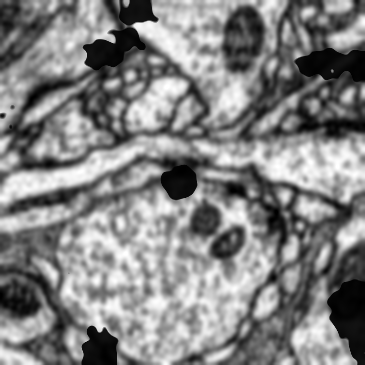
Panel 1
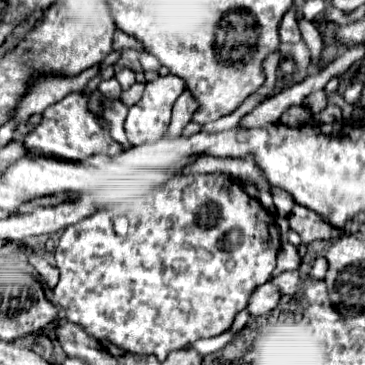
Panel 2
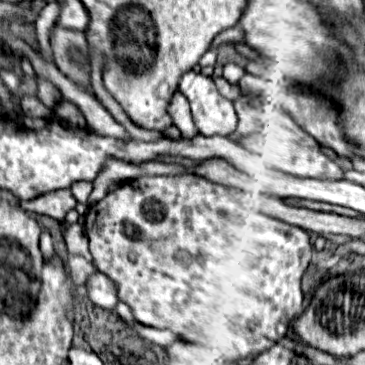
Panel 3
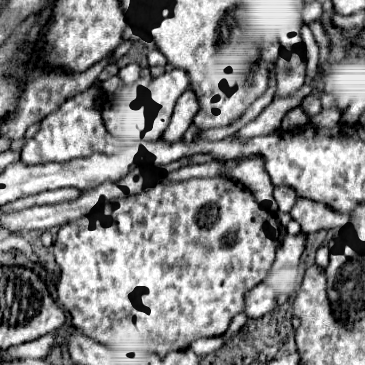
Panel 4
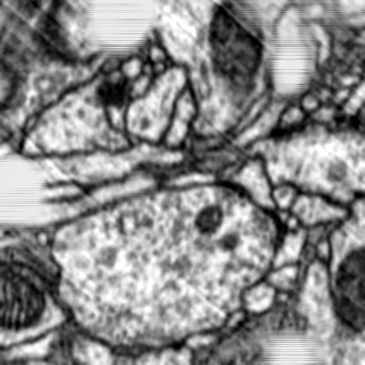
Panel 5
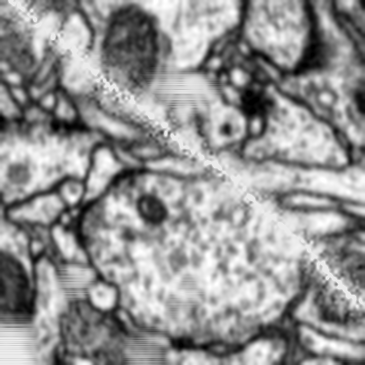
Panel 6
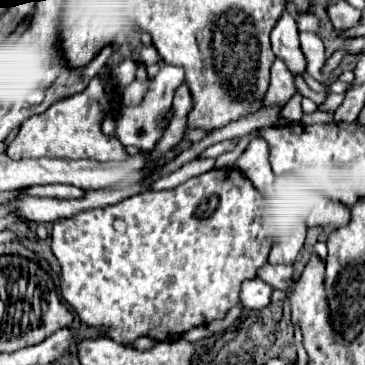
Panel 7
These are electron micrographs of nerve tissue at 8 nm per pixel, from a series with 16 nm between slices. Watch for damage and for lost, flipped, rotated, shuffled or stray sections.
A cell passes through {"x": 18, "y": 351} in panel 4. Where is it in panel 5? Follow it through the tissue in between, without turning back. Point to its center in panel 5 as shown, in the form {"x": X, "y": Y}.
{"x": 43, "y": 348}

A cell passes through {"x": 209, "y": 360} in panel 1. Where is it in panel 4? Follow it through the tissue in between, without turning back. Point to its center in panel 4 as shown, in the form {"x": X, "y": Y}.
{"x": 204, "y": 347}

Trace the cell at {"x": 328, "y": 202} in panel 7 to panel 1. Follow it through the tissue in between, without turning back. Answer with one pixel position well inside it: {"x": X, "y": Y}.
{"x": 311, "y": 208}

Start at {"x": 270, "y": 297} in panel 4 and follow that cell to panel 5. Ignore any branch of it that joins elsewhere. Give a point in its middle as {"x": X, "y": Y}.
{"x": 260, "y": 300}

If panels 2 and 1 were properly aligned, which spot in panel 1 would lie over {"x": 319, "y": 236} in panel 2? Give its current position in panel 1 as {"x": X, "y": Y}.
{"x": 326, "y": 216}

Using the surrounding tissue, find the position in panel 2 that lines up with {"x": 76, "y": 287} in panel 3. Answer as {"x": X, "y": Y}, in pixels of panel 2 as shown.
{"x": 289, "y": 296}

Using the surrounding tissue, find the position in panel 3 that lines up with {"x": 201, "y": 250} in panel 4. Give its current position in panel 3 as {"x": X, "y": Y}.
{"x": 159, "y": 241}

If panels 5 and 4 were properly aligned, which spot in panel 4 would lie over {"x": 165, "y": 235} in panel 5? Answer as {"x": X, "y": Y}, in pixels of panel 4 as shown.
{"x": 160, "y": 233}

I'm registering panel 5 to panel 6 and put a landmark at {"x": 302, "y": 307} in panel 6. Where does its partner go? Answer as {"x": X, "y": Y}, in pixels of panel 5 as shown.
{"x": 57, "y": 311}

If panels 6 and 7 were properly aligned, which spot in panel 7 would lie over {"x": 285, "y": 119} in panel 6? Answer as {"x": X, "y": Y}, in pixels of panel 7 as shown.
{"x": 76, "y": 118}

